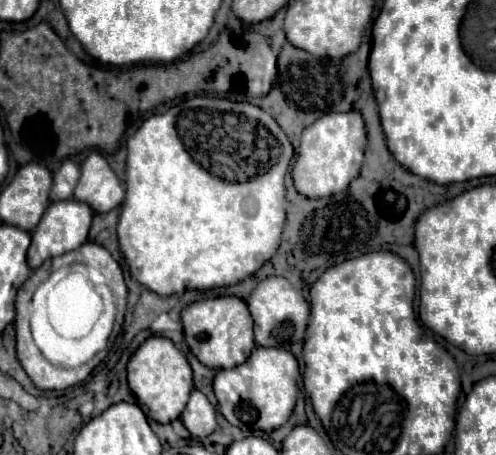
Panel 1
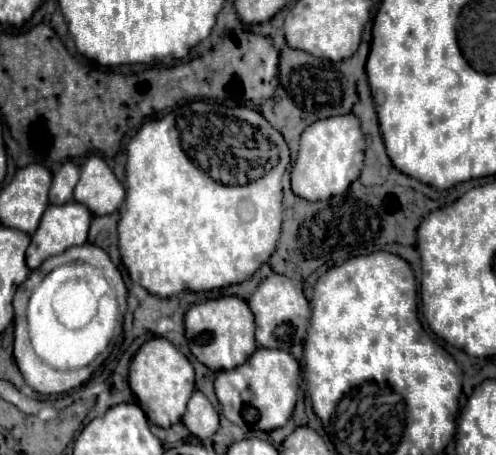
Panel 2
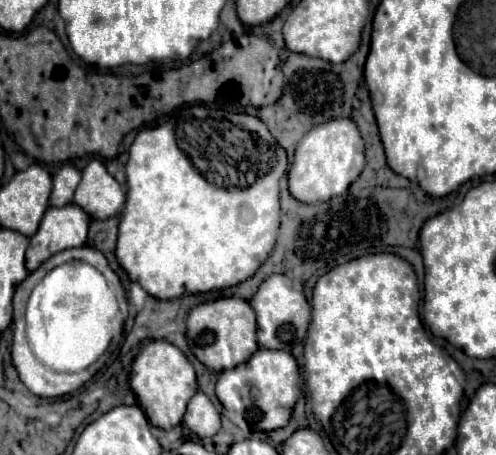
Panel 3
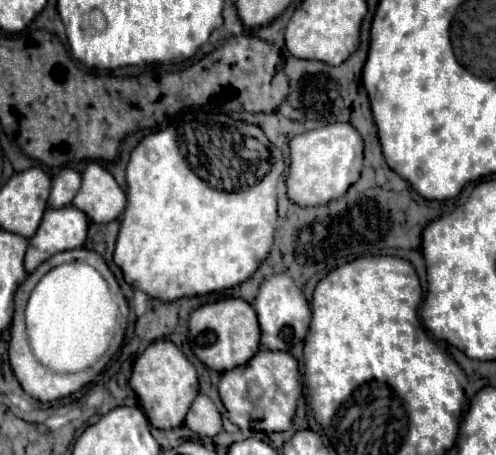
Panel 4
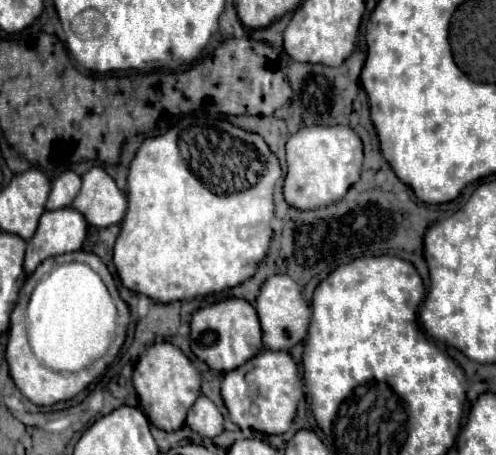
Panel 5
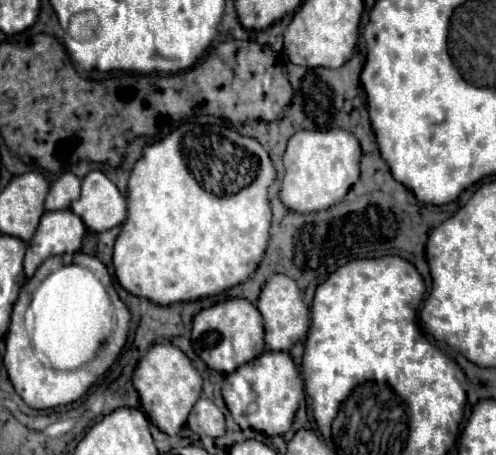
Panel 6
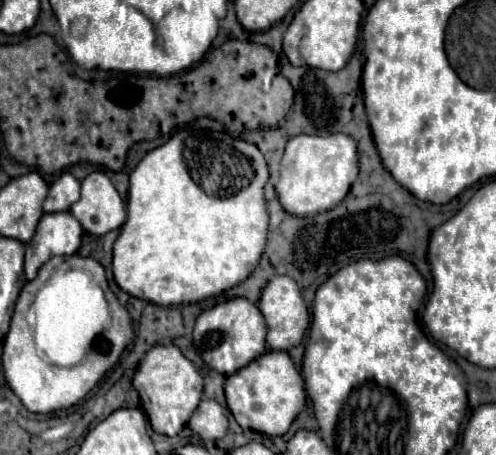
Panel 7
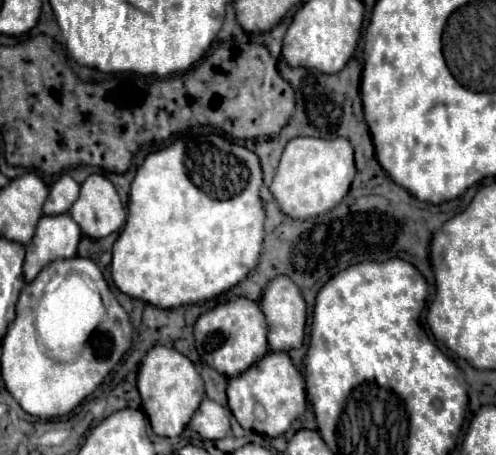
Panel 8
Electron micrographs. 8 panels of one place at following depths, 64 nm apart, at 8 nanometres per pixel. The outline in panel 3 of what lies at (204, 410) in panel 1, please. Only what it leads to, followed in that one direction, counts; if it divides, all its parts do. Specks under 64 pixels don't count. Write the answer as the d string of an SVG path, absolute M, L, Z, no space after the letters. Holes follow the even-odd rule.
M196 392L188 402L184 426L188 426L200 438L214 436L220 430L220 414L204 392Z

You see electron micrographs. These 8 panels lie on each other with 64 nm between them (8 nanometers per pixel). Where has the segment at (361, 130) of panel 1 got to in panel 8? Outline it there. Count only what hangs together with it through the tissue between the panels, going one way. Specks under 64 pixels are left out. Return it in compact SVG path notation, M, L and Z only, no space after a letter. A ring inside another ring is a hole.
M338 136L332 140L324 138L292 138L280 158L274 182L270 192L274 194L280 210L292 218L314 218L326 214L342 202L348 194L348 188L356 176L354 166L354 148L350 140Z

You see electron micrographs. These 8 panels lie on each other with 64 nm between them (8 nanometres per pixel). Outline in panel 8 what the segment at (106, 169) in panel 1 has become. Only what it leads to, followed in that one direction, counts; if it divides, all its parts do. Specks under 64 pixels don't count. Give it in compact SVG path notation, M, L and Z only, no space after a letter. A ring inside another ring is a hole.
M90 174L82 188L80 198L72 204L70 216L90 238L104 238L122 230L126 222L126 210L112 186L102 174Z

